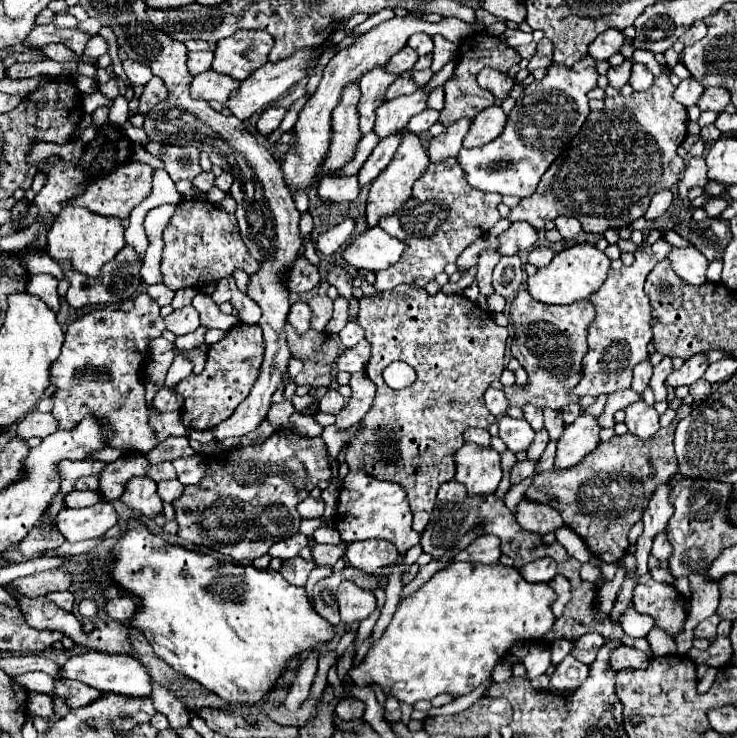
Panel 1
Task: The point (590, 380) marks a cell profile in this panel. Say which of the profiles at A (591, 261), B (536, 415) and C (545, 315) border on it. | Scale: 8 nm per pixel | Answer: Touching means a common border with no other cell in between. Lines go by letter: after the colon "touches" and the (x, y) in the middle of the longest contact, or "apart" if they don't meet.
A: touches (601, 285)
B: apart
C: touches (585, 353)

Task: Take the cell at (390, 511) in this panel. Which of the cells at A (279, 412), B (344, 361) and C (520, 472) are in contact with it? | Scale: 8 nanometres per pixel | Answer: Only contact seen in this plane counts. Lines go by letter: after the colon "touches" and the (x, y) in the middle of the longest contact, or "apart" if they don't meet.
A: apart
B: apart
C: apart

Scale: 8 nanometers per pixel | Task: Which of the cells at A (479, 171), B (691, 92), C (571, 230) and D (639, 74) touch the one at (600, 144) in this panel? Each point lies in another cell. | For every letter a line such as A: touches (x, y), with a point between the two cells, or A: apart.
A: touches (556, 157)
B: touches (675, 99)
C: touches (571, 216)
D: touches (648, 88)

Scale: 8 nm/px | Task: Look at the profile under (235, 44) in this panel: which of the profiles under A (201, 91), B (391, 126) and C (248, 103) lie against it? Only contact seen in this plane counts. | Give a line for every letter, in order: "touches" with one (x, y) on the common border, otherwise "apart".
A: touches (225, 74)
B: apart
C: touches (255, 71)

